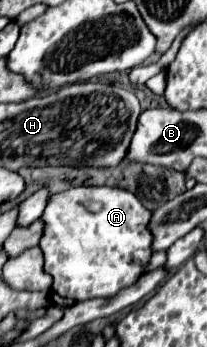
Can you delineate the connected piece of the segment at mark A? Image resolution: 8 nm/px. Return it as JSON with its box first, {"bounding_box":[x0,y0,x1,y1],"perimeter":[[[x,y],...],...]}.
{"bounding_box":[39,186,153,307],"perimeter":[[[79,186],[59,193],[59,197],[49,197],[41,217],[43,235],[39,247],[45,255],[45,271],[53,277],[53,287],[49,291],[51,303],[71,307],[85,299],[109,299],[121,289],[131,287],[143,275],[153,255],[153,233],[149,229],[151,215],[153,213],[145,209],[131,191],[117,187]]]}

